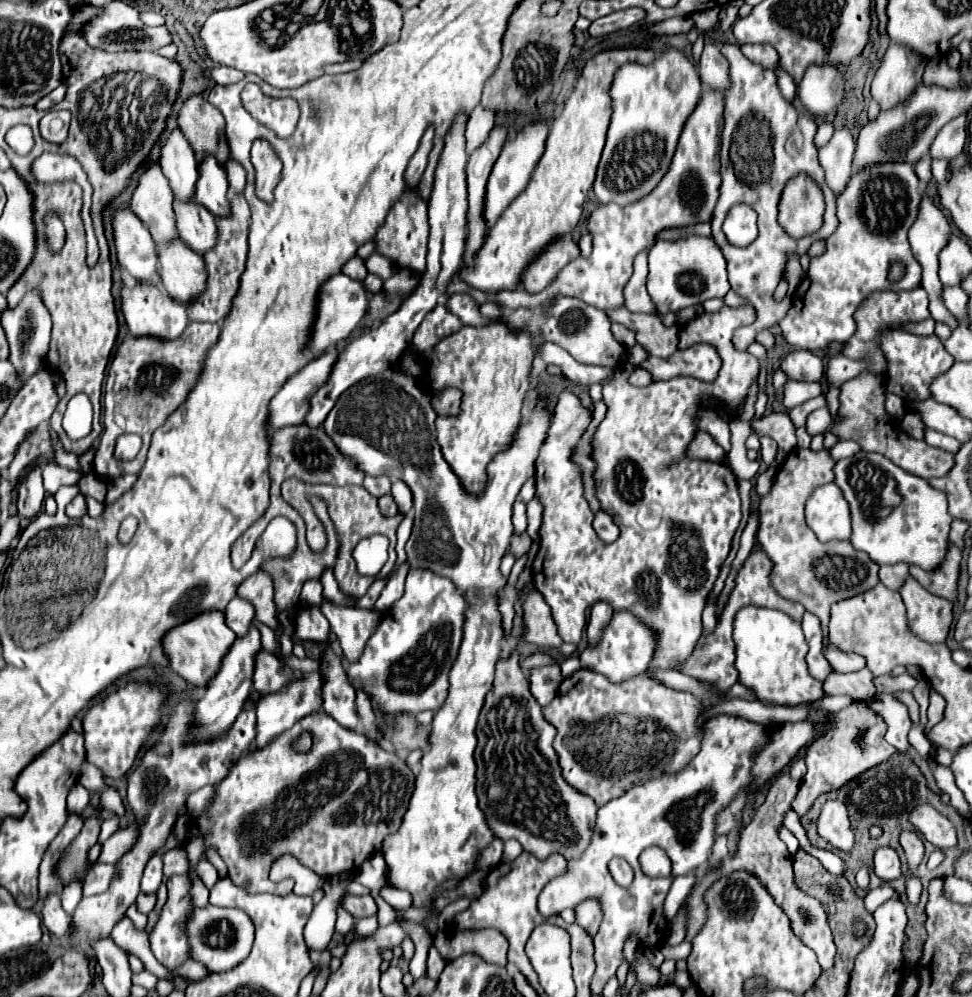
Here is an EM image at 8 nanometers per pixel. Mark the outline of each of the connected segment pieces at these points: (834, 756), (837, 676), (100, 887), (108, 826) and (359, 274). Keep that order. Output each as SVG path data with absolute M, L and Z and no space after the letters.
M853 704L829 718L831 730L819 736L811 746L807 746L805 764L807 774L799 786L799 794L793 800L793 810L803 816L813 806L815 798L827 794L831 790L839 790L845 782L855 778L857 774L885 762L895 750L885 742L885 722L869 708L861 704Z
M863 668L859 672L851 672L851 674L841 674L841 672L831 672L827 676L827 680L823 682L823 690L829 696L837 696L837 694L849 694L853 698L871 698L871 694L875 694L875 686L873 686L873 674Z
M95 864L87 870L85 882L83 882L83 896L93 896L93 894L101 894L109 888L109 882L115 874L115 866L113 864Z
M111 816L111 818L103 820L101 832L99 832L99 844L103 844L103 842L117 830L117 824L119 824L119 818L117 818L117 816Z
M353 256L345 266L343 266L343 272L357 278L357 280L363 280L367 276L367 268L365 268L365 260L359 258L359 256Z

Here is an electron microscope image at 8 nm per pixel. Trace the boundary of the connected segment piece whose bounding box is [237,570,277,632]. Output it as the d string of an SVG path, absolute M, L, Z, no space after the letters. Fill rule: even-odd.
M257 572L247 578L237 592L241 598L249 600L257 610L257 620L277 632L277 608L273 600L273 580L267 572Z

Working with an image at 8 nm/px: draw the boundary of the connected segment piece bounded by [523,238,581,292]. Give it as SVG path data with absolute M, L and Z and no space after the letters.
M561 238L561 240L553 242L535 262L529 264L529 270L525 270L523 288L529 292L541 292L579 254L581 254L579 244L573 240Z

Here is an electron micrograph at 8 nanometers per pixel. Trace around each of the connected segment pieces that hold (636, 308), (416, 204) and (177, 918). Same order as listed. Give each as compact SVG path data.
M647 250L635 258L635 272L625 286L625 308L631 312L643 314L657 314L647 290L645 290L645 276L647 276Z
M407 192L401 196L399 202L391 208L385 224L379 228L375 242L377 252L391 258L399 268L408 268L423 272L425 270L425 256L427 256L427 240L429 240L429 224L427 224L427 202L421 202L421 198L413 192Z
M171 876L167 880L167 888L169 900L163 906L161 916L153 926L149 938L155 958L163 966L175 968L189 960L189 944L183 932L183 922L187 920L193 904L189 898L189 878Z

